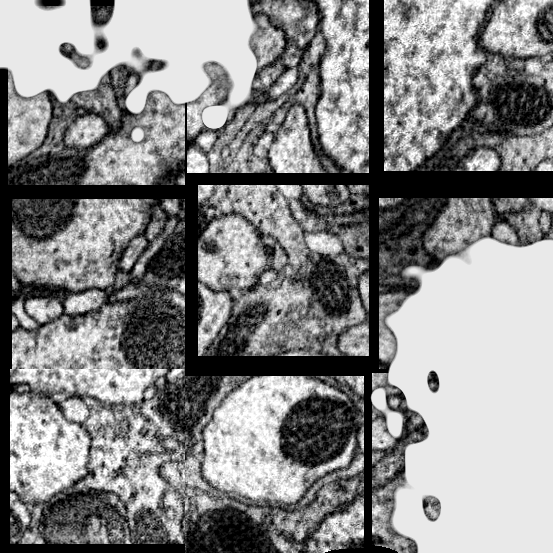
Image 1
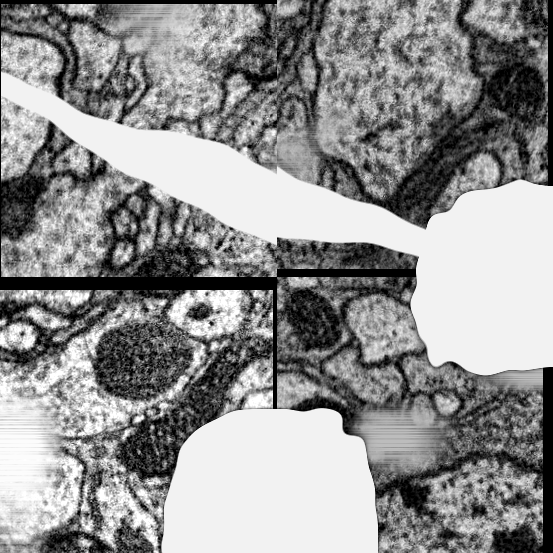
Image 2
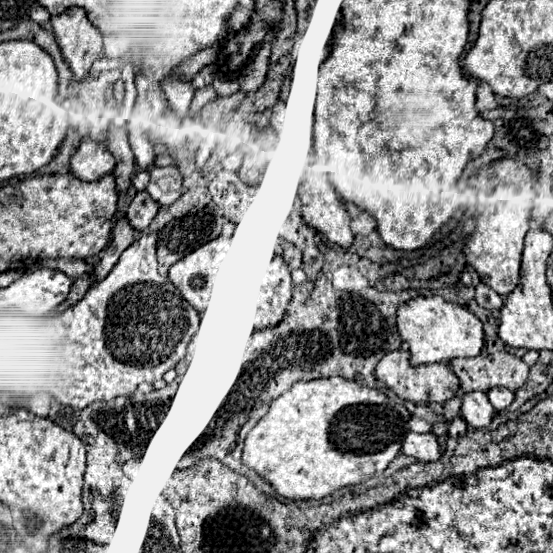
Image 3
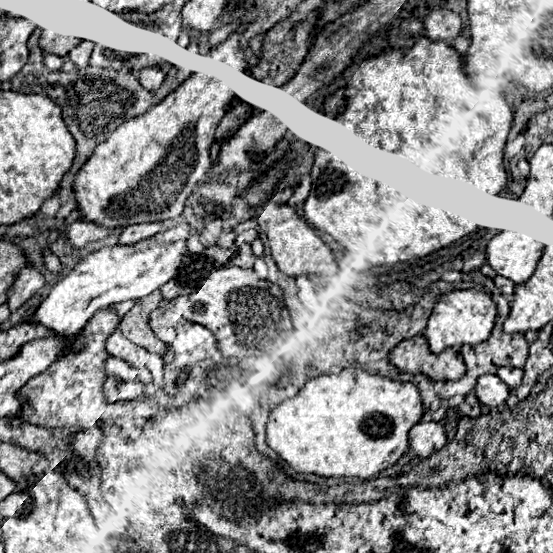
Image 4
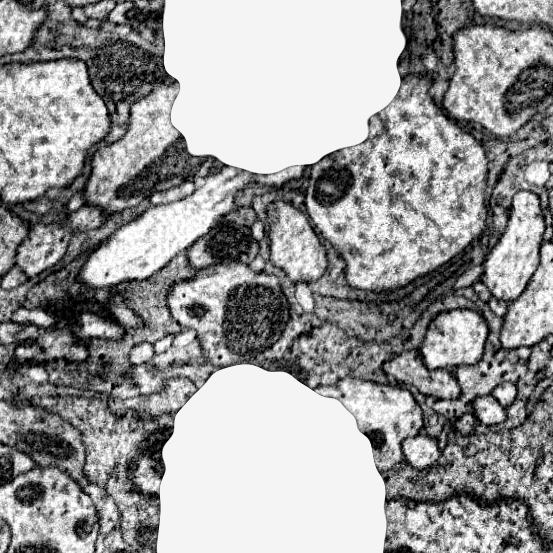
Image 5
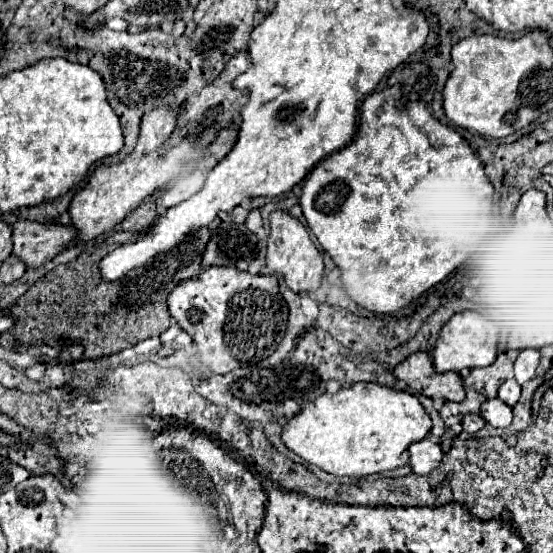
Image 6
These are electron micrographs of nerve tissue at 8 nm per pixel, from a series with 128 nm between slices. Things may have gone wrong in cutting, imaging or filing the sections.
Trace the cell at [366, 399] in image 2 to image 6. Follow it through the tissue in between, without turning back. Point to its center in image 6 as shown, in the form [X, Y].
[418, 370]

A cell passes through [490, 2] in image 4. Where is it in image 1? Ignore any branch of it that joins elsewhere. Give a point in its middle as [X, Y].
[546, 8]

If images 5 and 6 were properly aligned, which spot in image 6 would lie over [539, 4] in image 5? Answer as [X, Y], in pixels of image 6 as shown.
[539, 4]

